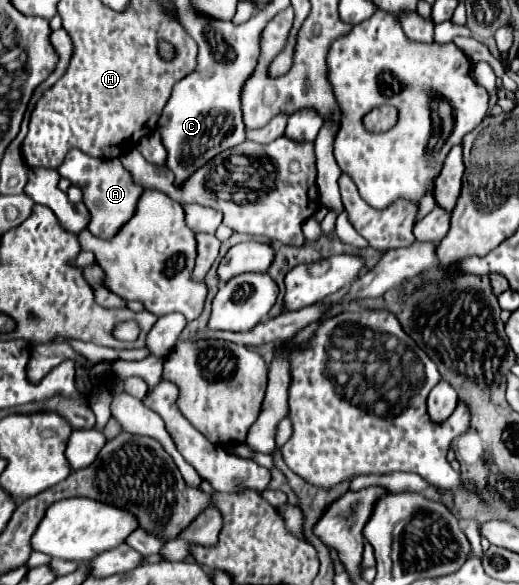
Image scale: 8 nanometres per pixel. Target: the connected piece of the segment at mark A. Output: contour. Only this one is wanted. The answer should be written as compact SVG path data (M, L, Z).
M71 150L65 158L65 162L57 168L57 172L63 178L71 180L71 184L77 184L83 190L83 202L91 212L91 220L89 220L87 228L101 240L109 240L121 230L121 226L133 216L137 200L143 192L143 188L137 186L129 178L129 172L123 170L123 166L117 158L97 160L97 158L83 154L81 150Z

